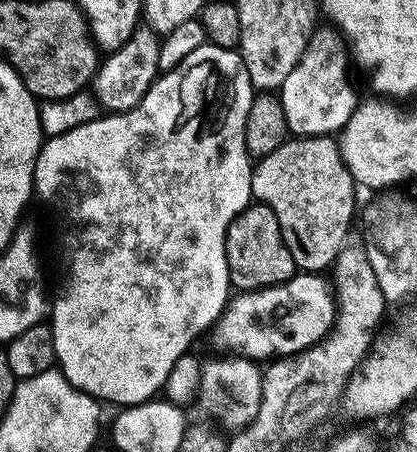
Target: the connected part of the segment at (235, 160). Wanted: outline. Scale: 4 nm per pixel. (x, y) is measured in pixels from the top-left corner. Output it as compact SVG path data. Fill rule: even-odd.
M196 55L189 59L181 59L181 63L177 67L168 69L156 77L147 94L141 99L141 103L137 103L137 107L133 107L124 113L99 115L94 121L83 123L74 127L73 130L65 131L64 134L47 137L35 160L34 196L43 200L43 205L51 212L52 219L63 228L63 250L60 251L59 257L63 260L63 269L67 274L63 277L63 286L60 287L55 302L52 305L50 302L49 305L49 328L53 351L55 352L55 365L73 387L85 391L100 403L107 405L109 403L115 405L114 407L141 405L145 401L152 400L164 388L177 359L189 353L190 345L219 316L220 341L228 345L229 348L236 349L236 354L252 359L262 359L261 357L267 357L266 359L280 358L288 357L291 353L300 353L303 349L322 341L335 326L337 300L333 292L332 282L328 278L326 281L326 276L318 273L302 271L296 272L295 276L290 277L284 285L240 292L235 295L231 301L231 306L223 313L223 308L227 305L227 293L232 292L227 256L225 255L225 239L229 231L229 223L233 223L233 219L238 215L236 209L183 209L183 237L179 237L179 225L167 225L167 241L171 241L171 245L163 245L163 241L159 241L159 245L147 245L147 209L149 207L147 181L155 181L155 177L147 177L147 165L195 165L195 169L199 169L199 177L203 177L203 181L195 181L195 189L203 189L203 185L207 185L207 189L211 189L211 197L183 197L183 201L199 201L199 205L212 205L216 201L219 205L239 205L242 209L246 209L253 201L251 196L253 161L245 147L245 119L247 118L247 107L250 105L253 96L252 90L247 87L244 87L243 90L235 89L231 93L231 98L226 101L223 98L222 87L215 85L211 89L211 97L203 97L203 80L206 77L213 76L215 69L219 73L223 73L227 69L225 62L219 61L215 65L213 58L203 56Z

